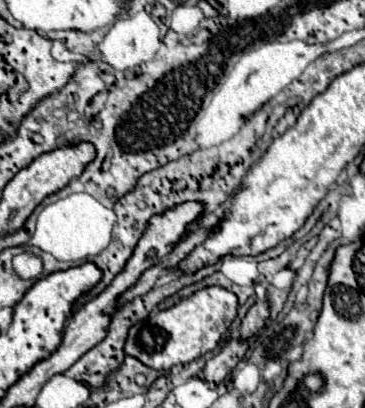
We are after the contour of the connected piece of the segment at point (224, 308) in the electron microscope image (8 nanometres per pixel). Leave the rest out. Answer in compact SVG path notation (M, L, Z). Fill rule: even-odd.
M218 286L198 290L190 298L180 300L176 306L160 310L144 322L132 326L124 350L128 356L138 358L154 370L170 370L176 364L188 364L218 346L222 334L230 328L232 320L236 318L236 312L238 298L234 292Z

